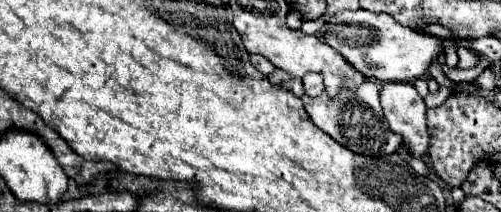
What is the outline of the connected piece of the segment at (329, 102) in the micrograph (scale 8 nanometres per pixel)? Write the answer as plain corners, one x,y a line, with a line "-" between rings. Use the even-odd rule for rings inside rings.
372,82
362,84
360,88
350,88
348,92
342,92
338,98
330,98
326,94
320,94
318,98
302,96
304,108
312,122
324,130
328,136
332,136
338,144
346,146
348,150
364,156
388,156
394,154
402,142
398,142
398,134
386,126
386,118
382,116
382,106
380,106
380,94
378,86

